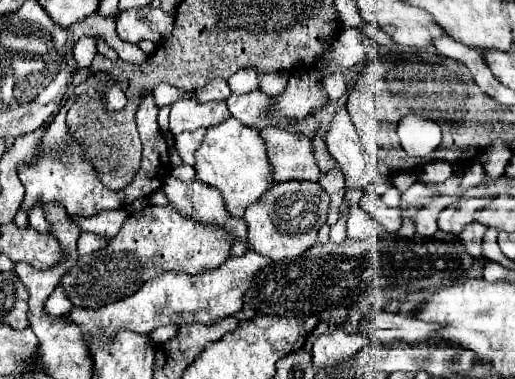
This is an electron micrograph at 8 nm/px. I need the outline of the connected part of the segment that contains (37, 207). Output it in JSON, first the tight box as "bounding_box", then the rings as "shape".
{"bounding_box":[28,203,52,233],"shape":[[[36,203],[30,213],[28,213],[28,221],[30,227],[34,228],[36,231],[52,233],[52,226],[46,222],[43,207],[40,203]]]}

